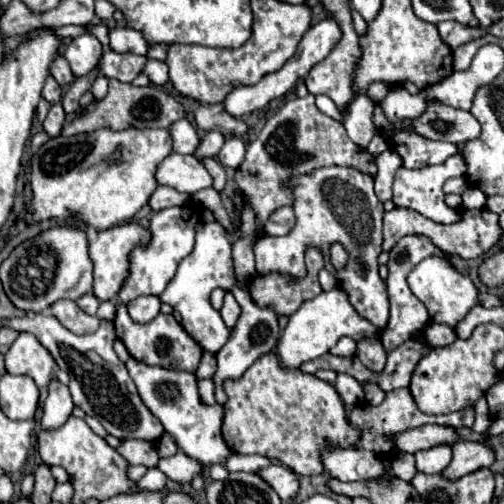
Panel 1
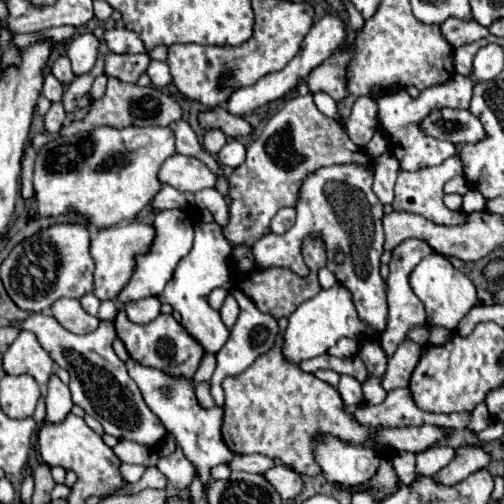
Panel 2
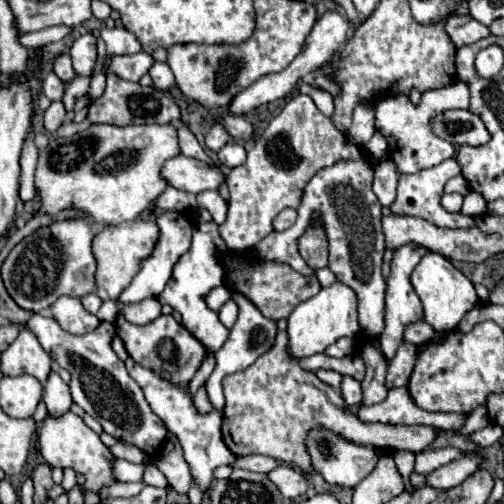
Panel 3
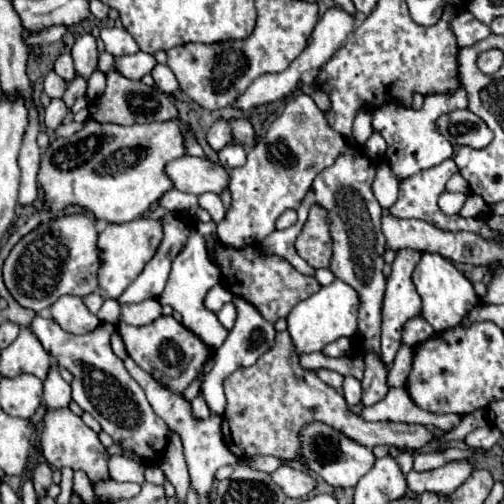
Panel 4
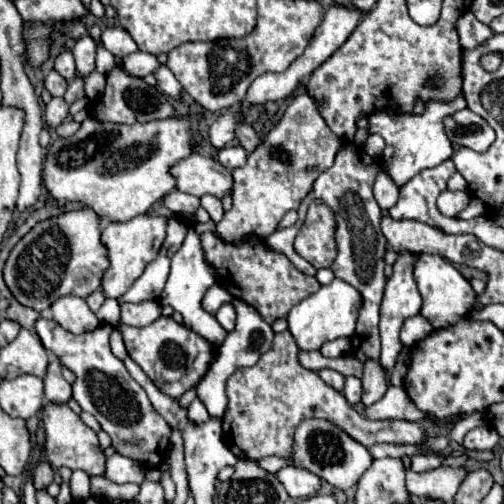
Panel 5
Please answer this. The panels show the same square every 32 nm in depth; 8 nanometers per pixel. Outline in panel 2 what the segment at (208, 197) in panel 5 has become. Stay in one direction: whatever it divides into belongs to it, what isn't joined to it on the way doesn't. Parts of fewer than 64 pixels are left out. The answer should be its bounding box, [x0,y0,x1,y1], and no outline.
[194,188,228,226]

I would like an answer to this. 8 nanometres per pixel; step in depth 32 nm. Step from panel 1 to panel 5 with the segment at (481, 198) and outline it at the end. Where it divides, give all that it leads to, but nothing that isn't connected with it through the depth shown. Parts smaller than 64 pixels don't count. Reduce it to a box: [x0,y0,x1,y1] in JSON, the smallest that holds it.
[458,198,486,220]

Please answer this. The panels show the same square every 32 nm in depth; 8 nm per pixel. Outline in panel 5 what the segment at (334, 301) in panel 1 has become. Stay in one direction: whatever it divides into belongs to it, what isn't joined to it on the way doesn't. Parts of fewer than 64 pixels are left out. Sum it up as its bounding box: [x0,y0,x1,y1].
[288,278,362,352]

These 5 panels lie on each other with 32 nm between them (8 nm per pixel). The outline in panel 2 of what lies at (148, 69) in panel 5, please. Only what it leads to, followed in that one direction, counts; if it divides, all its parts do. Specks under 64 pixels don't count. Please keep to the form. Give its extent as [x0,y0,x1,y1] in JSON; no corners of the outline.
[104,54,150,82]

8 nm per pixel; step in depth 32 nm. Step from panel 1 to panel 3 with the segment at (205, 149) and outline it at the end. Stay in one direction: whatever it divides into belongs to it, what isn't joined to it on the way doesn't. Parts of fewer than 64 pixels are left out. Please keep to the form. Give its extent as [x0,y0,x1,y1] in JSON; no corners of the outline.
[206,124,230,152]

